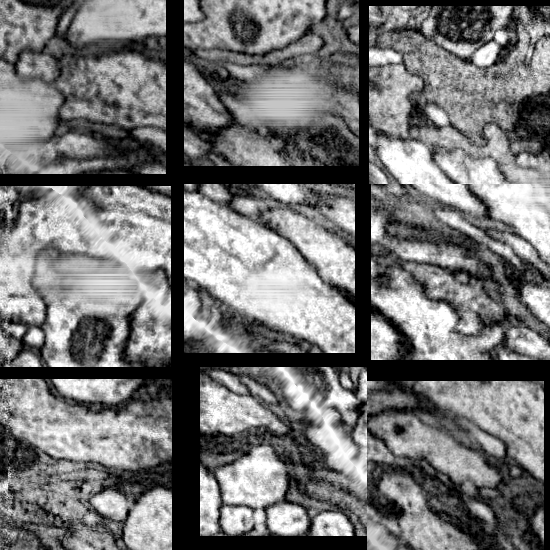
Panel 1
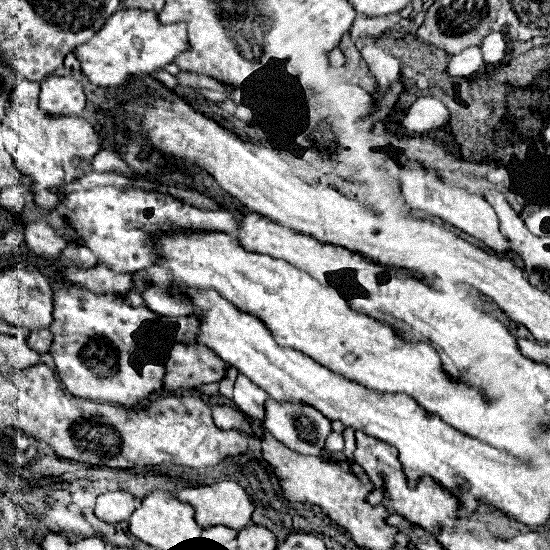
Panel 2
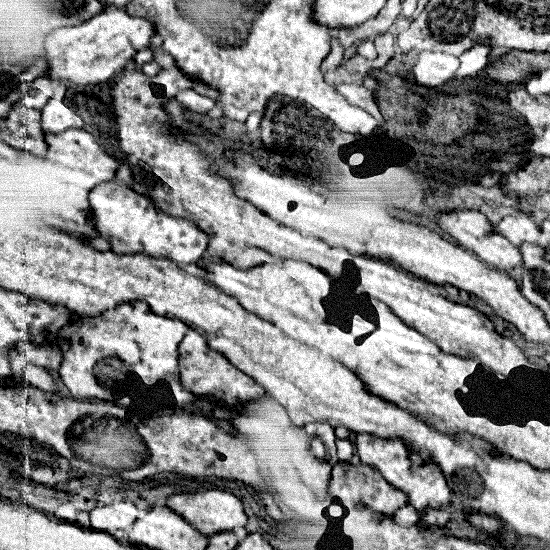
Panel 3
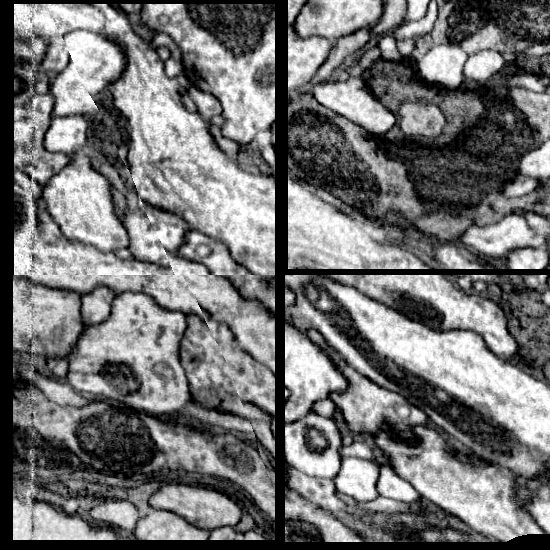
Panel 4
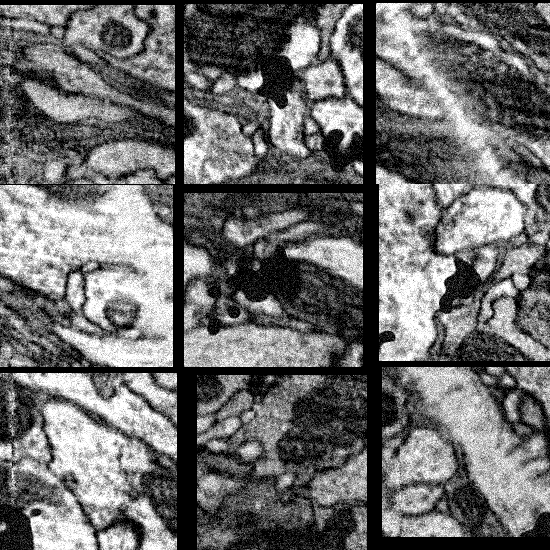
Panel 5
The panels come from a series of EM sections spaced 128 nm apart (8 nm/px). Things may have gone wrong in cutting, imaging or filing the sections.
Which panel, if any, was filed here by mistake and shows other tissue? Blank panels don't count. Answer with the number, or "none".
none

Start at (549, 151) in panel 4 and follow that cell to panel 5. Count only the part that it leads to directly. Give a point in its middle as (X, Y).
(303, 42)

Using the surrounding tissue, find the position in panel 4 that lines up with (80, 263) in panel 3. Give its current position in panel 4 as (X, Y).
(86, 268)

